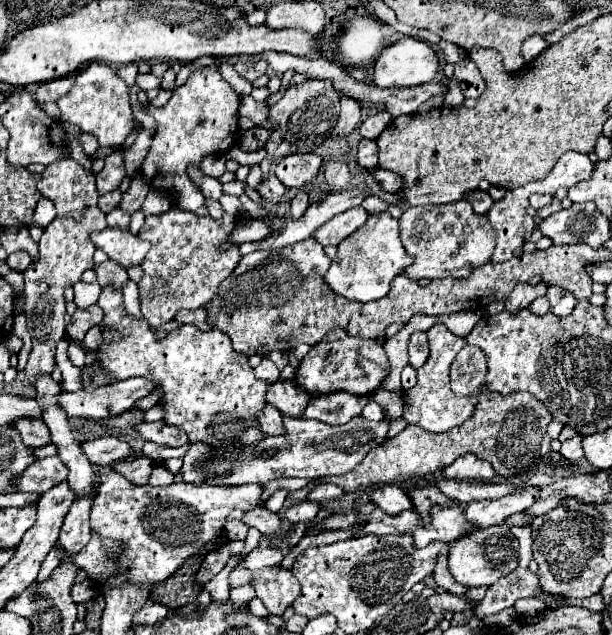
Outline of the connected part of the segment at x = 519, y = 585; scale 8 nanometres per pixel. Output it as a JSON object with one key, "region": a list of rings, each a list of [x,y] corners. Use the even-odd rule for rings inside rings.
{"region":[[[519,564],[511,574],[507,574],[505,578],[501,578],[489,586],[485,598],[475,608],[475,614],[477,614],[477,618],[495,614],[499,610],[511,608],[519,598],[537,598],[537,600],[545,602],[545,606],[551,610],[559,608],[563,604],[563,600],[559,600],[553,594],[543,592],[539,588],[539,580],[535,578],[533,572],[527,570],[527,564]]]}

